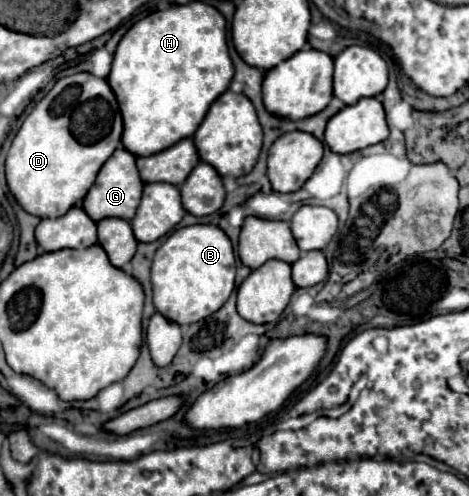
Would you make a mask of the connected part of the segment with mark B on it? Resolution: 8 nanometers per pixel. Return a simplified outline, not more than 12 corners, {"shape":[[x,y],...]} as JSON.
{"shape":[[217,225],[171,233],[151,265],[153,305],[177,325],[235,289]]}

